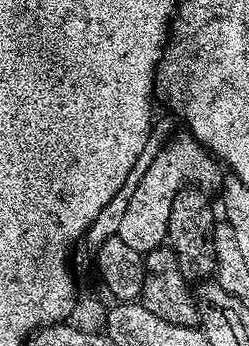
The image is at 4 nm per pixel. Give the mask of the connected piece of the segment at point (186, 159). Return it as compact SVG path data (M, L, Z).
M181 131L176 133L154 157L151 155L145 161L146 169L144 164L141 169L142 177L140 172L137 177L138 185L134 189L133 187L129 189L130 197L122 208L122 217L118 220L116 234L120 242L132 246L132 250L137 252L145 254L154 248L163 247L168 230L168 216L172 214L172 202L176 202L178 193L183 191L190 172L214 172L220 168L219 161L210 156L190 131Z

